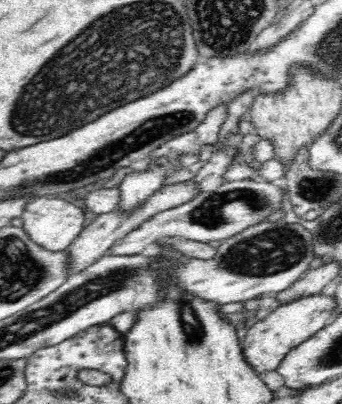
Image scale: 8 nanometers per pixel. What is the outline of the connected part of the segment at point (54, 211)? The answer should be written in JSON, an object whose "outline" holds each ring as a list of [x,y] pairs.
{"outline":[[[38,196],[22,213],[28,236],[52,251],[66,250],[84,229],[84,210],[61,198]]]}

